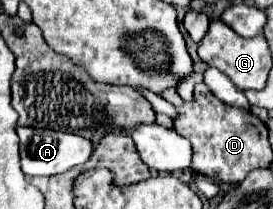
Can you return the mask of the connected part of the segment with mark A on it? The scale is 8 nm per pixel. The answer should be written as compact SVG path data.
M17 128L19 134L19 152L21 152L21 168L25 176L51 176L67 172L73 166L85 164L93 154L93 142L69 134L69 132L55 132L55 130L37 130L37 128Z

